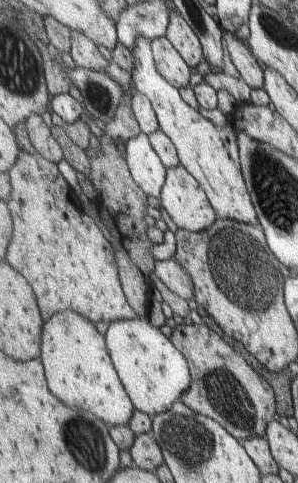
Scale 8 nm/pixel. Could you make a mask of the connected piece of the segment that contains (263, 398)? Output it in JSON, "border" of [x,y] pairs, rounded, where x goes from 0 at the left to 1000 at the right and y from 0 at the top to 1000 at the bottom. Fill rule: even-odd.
{"border":[[[671,667],[591,673],[577,710],[628,737],[641,760],[641,799],[611,828],[654,853],[721,867],[809,915],[896,899],[903,876],[926,867],[926,826],[913,797],[872,776],[815,735],[765,714],[718,681]]]}

